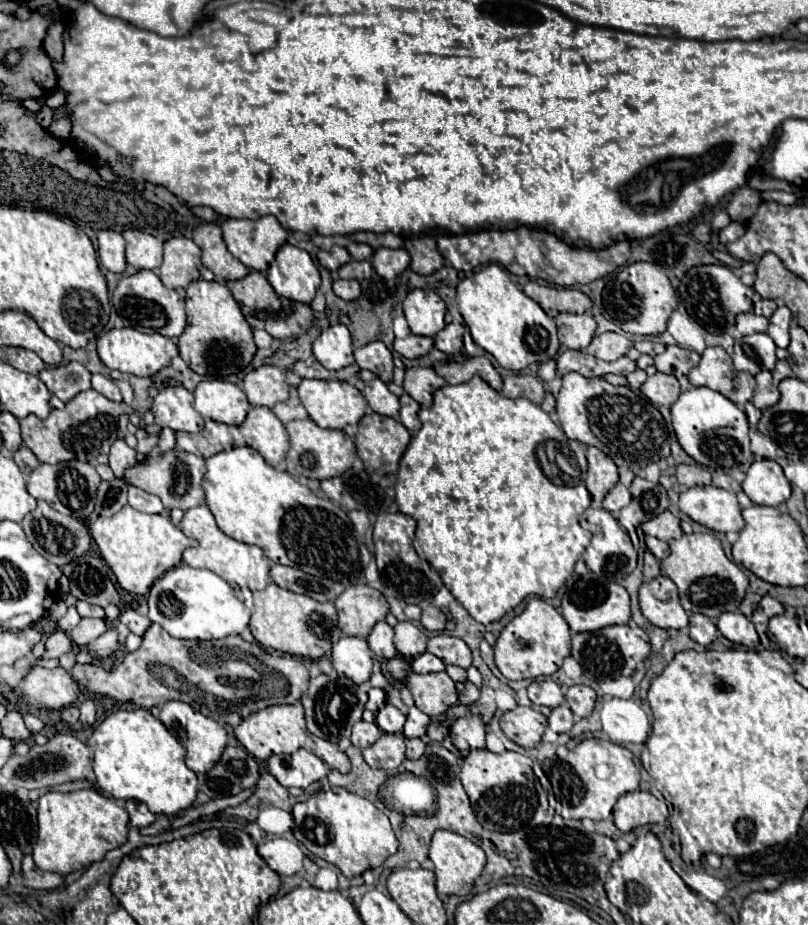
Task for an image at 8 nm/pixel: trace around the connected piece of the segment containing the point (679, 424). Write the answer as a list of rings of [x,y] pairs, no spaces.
[[[692,387],[684,391],[672,405],[672,427],[682,449],[704,467],[722,467],[724,471],[738,467],[740,471],[746,471],[754,461],[754,455],[750,451],[746,413],[718,391],[712,391],[708,387]]]

